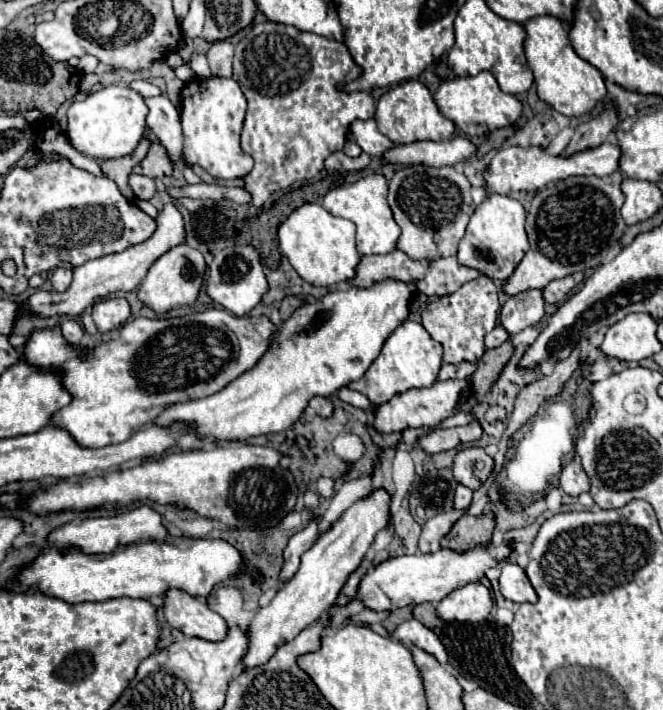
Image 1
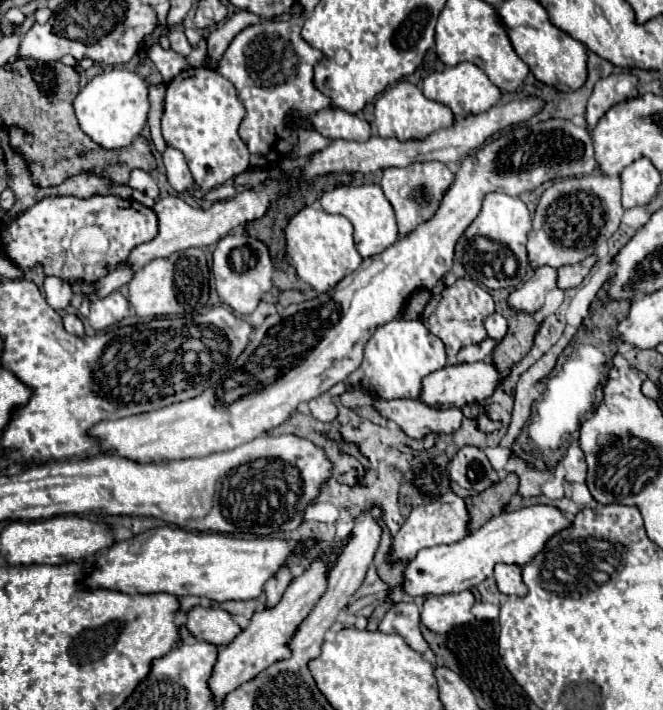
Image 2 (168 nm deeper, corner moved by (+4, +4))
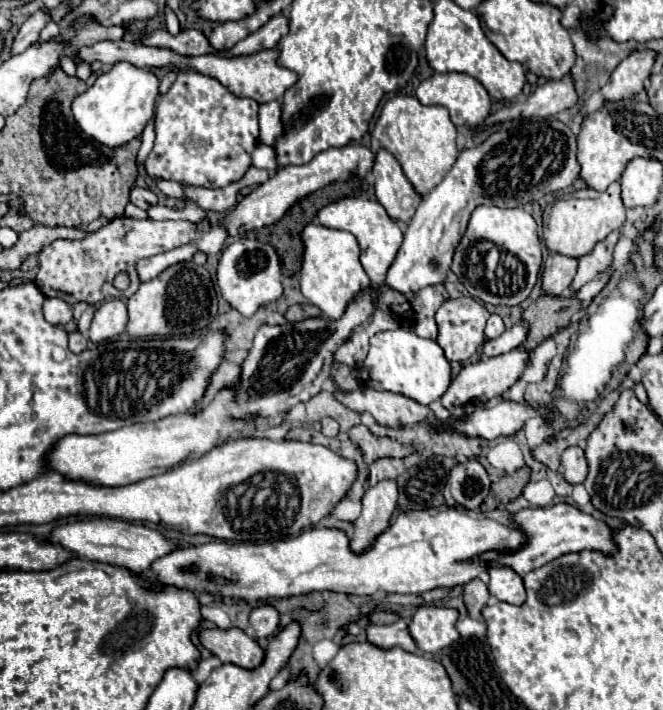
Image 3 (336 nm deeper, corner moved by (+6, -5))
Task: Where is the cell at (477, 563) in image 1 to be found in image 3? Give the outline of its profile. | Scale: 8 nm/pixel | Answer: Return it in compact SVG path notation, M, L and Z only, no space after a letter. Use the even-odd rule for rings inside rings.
M566 502L546 506L546 508L520 510L514 518L516 518L516 524L520 526L520 530L528 536L528 542L524 544L524 548L520 548L520 552L514 552L514 554L486 552L484 556L478 556L480 560L490 560L492 566L508 566L508 568L516 570L520 576L524 576L530 570L540 568L540 566L552 562L554 558L570 554L570 552L594 550L594 552L602 552L604 556L614 556L618 552L618 544L612 538L612 528L606 522L602 522L602 520L594 518L592 514L586 514Z

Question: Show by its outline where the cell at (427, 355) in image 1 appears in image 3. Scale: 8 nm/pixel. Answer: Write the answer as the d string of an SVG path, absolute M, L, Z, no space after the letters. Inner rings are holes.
M406 328L378 332L370 338L370 352L364 360L364 384L376 390L390 390L404 394L424 406L438 400L450 386L452 368L444 356L444 350L436 340L420 338Z

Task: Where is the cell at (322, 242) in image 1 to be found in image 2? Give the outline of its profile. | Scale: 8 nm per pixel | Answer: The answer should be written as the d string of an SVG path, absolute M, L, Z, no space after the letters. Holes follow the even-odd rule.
M304 207L288 221L284 235L286 235L286 253L296 265L298 277L320 293L332 291L340 279L354 273L362 263L362 257L354 247L352 223L342 215L330 215L324 209Z

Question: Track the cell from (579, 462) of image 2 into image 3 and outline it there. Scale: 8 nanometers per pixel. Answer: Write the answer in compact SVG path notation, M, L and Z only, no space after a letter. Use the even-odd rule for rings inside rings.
M580 446L566 448L562 454L562 476L570 484L582 484L588 474L588 464L584 458L584 450Z

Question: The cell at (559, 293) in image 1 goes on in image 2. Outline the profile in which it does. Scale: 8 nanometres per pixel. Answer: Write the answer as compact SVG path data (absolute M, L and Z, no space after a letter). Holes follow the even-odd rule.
M592 255L590 259L584 259L582 263L560 267L560 269L558 269L558 281L556 281L556 285L558 285L560 289L578 287L578 285L582 283L582 279L588 275L588 271L592 269L594 263L596 263L596 257Z

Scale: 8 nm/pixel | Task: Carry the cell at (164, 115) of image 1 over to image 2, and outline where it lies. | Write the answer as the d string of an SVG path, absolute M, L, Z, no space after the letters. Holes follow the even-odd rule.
M166 145L166 151L162 153L162 161L164 161L166 173L168 173L168 181L176 191L186 191L194 185L194 179L190 175L186 159L178 149Z

